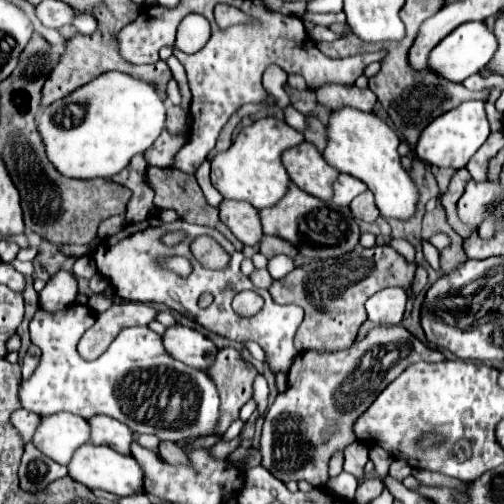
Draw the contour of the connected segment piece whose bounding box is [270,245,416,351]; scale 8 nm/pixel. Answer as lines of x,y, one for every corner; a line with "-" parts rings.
376,245
370,249
354,249
336,259
296,267
270,287
282,287
282,301
300,305
304,309
304,321
300,323
298,331
316,333
316,351
338,351
354,343
360,325
366,321
366,299
386,287
408,289
414,279
414,271
416,265
406,263
396,249
390,245

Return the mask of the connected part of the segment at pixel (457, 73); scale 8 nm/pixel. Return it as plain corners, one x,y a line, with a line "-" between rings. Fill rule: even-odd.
466,23
456,27
450,35
446,35
446,39
442,39
442,43
434,47
434,51
430,51
428,67
436,75
442,75
442,79
450,79
452,83
462,83
466,77
478,73
494,57
496,47
498,47
496,37
484,23

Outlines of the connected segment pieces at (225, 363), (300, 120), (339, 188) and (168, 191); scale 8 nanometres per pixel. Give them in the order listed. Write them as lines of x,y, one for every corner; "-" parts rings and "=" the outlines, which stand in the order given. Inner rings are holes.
234,347
220,349
212,367
206,369
214,385
218,387
222,415
218,417
218,431
226,431
232,421
238,419
242,405
252,397
252,383
258,371
248,365
=
292,105
284,107
284,121
294,127
296,131
306,131
306,117
302,113
298,113
=
340,173
338,179
334,181
334,203
338,203
340,207
348,207
352,203
352,199
358,197
360,193
364,193
366,189
368,187
362,181
358,181
356,177
=
150,167
150,169
148,169
148,181
150,181
152,189
156,191
154,205
156,205
158,209
174,209
174,211
176,211
184,221
188,221
188,223
214,227
214,229
218,229
222,235
226,235
226,233
232,235
232,233
228,231
228,227
218,219
218,209
206,203
204,193
202,193
202,189
198,187
194,175
182,173
182,171
178,171
178,169
160,169
160,167

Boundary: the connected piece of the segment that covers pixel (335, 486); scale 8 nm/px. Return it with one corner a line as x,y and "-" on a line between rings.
342,471
338,477
332,477
328,483
326,483
326,489
336,495
336,497
354,497
356,493
356,487
358,487
358,481
354,475

